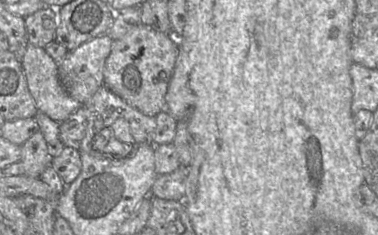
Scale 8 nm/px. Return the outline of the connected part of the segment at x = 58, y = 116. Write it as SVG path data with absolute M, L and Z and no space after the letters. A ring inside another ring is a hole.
M28 44L21 64L38 112L61 123L82 105L61 85L58 64L45 48Z

